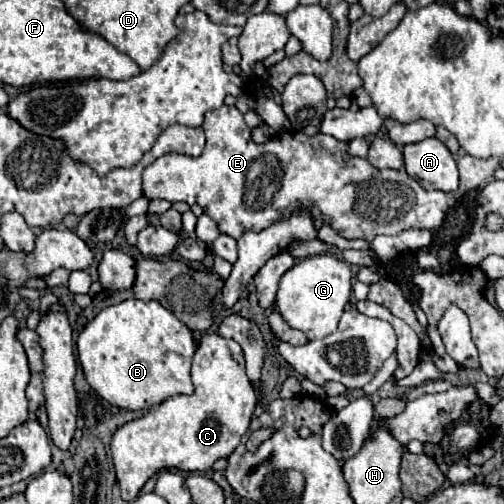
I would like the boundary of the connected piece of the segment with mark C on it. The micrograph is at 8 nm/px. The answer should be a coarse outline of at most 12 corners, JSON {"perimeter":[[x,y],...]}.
{"perimeter":[[205,334],[191,396],[119,426],[123,500],[163,468],[207,472],[257,396],[235,340]]}

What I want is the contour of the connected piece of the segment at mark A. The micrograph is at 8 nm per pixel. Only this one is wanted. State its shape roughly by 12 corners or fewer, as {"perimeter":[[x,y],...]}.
{"perimeter":[[441,140],[407,144],[407,174],[425,190],[457,190],[457,164]]}

